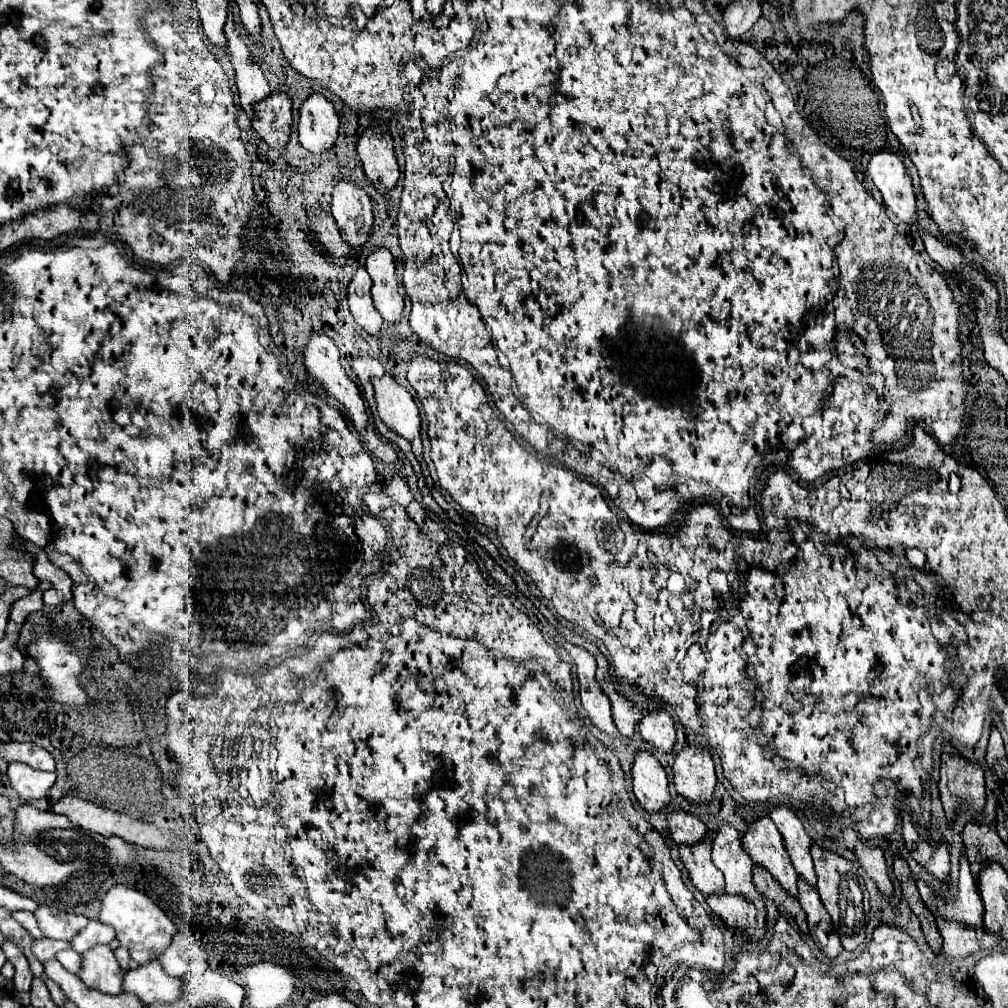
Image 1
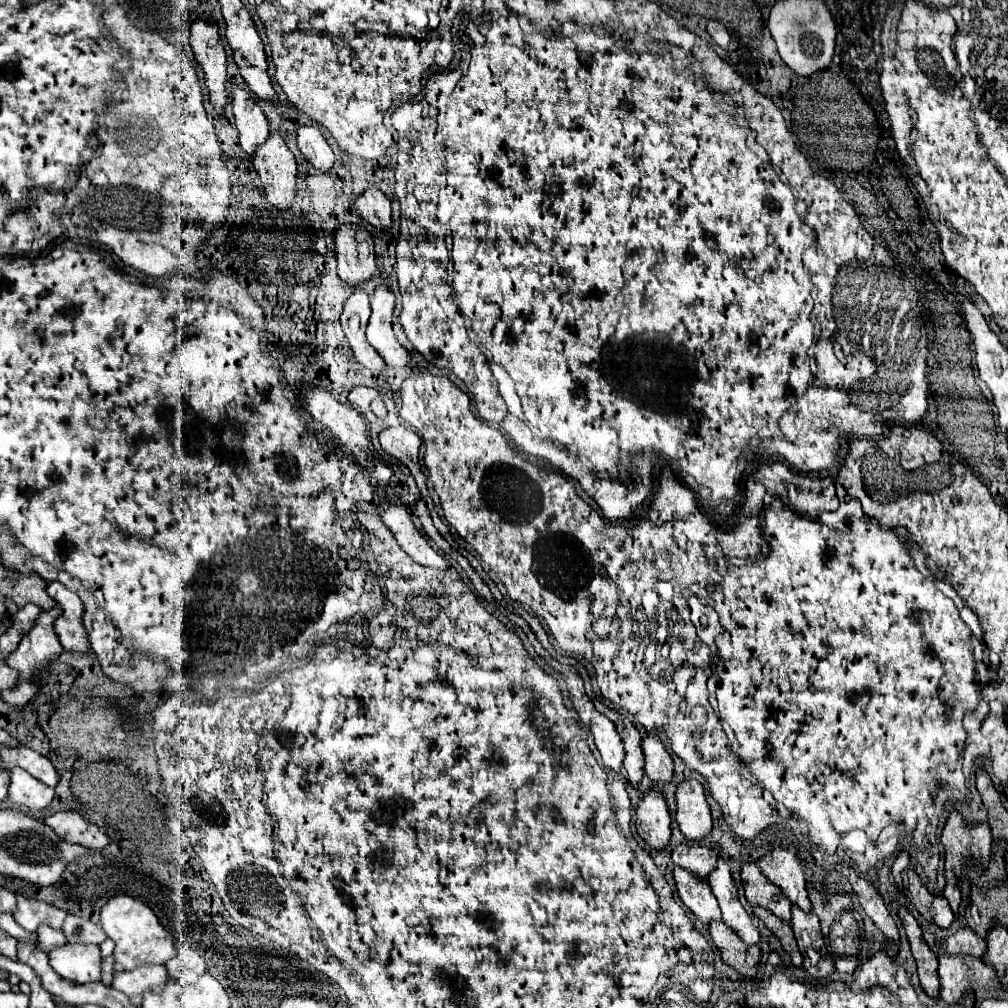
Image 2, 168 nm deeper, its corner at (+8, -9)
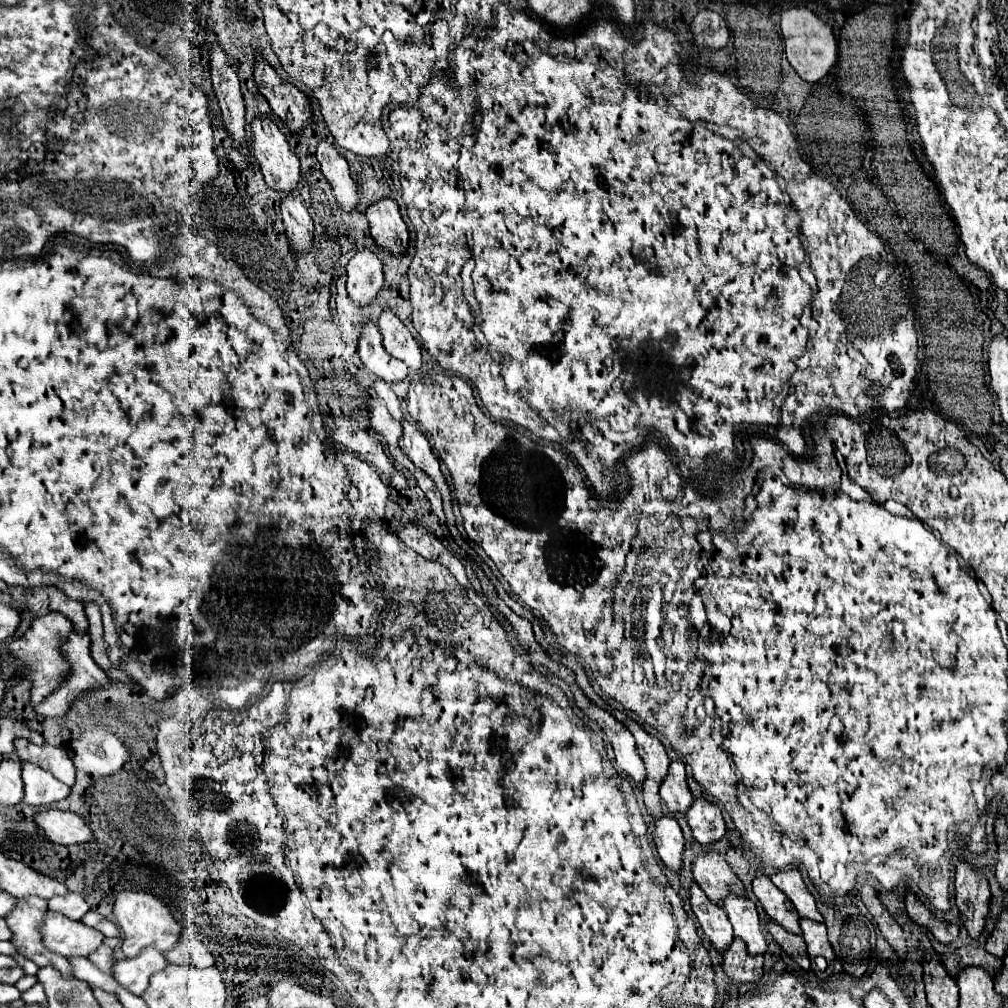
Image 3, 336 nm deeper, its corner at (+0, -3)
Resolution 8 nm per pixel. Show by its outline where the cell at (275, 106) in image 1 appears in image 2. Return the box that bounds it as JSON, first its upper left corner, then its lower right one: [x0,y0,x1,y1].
[252,131,296,209]

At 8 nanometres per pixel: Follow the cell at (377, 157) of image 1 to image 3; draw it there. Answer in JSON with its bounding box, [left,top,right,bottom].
[366,199,410,255]

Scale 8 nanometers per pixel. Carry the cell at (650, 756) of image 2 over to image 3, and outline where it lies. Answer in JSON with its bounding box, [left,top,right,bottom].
[660,761,694,815]

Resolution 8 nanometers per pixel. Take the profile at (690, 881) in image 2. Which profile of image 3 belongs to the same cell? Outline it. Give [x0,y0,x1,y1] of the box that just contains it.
[690,885,734,953]

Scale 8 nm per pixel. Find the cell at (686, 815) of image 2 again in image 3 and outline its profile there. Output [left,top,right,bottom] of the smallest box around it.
[686,801,726,845]

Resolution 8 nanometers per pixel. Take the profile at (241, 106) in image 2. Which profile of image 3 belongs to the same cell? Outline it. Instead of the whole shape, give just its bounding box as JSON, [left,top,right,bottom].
[252,117,300,195]

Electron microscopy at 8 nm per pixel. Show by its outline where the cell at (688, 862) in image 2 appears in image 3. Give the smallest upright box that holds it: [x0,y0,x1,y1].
[692,853,746,905]

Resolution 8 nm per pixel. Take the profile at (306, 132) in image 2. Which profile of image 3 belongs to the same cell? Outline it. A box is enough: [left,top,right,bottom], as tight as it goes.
[316,141,360,213]

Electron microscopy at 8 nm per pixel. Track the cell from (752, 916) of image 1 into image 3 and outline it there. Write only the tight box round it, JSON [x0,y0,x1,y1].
[722,939,762,983]

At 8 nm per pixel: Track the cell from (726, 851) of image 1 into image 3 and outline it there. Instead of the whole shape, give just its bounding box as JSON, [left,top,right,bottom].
[724,897,766,955]

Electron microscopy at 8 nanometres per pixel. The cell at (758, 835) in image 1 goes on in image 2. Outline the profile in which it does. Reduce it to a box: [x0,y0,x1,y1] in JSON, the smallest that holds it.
[742,859,790,923]

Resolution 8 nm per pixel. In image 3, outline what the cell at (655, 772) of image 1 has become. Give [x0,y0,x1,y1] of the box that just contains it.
[654,815,684,873]

